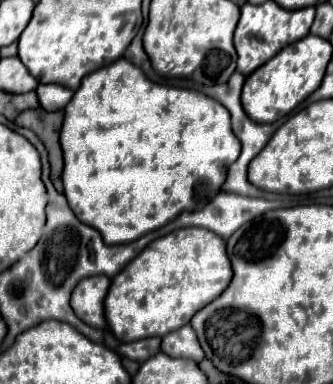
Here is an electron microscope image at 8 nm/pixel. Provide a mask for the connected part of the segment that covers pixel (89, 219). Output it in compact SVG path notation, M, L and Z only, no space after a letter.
M118 58L116 62L102 66L100 70L88 74L88 78L84 78L84 82L74 92L72 100L66 106L64 124L62 124L62 130L60 130L60 144L62 144L62 150L64 150L64 172L62 172L64 196L66 196L72 212L76 214L76 218L80 218L80 222L96 228L102 234L106 244L134 242L140 236L162 228L164 224L168 224L170 220L174 220L178 214L186 212L186 210L204 208L206 202L220 192L220 186L226 180L228 166L240 156L240 142L230 128L230 114L228 114L228 110L224 110L224 106L220 106L220 102L204 96L198 90L186 90L186 88L174 88L174 86L150 82L144 74L140 74L138 66L130 64L124 58Z

